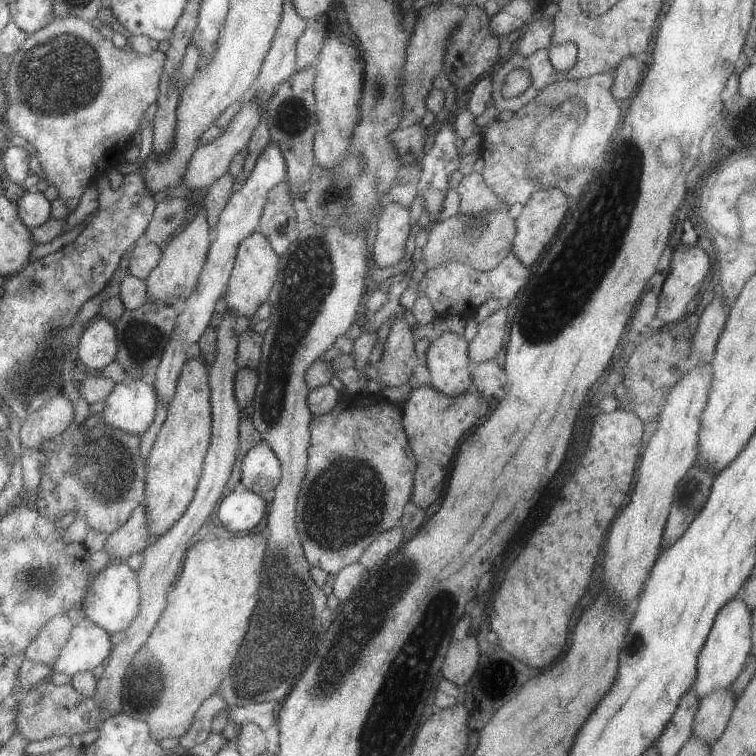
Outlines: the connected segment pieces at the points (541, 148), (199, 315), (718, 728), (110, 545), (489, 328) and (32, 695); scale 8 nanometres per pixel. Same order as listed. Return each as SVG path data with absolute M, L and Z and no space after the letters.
M615 70L581 80L553 82L507 122L483 122L479 158L485 162L481 170L485 186L507 208L513 204L525 206L529 196L541 188L559 188L567 196L581 196L595 166L603 162L599 158L605 154L619 122L621 110L611 94L613 80Z
M269 142L269 146L265 146L265 150L259 154L259 158L255 162L255 168L251 170L247 180L239 188L233 190L227 204L223 206L223 212L219 214L219 220L217 220L217 224L213 228L211 246L207 250L207 260L205 260L203 270L199 274L197 286L191 292L191 296L187 300L183 300L183 310L179 312L179 316L175 320L175 328L173 328L173 332L171 332L171 336L169 336L165 348L163 348L161 360L159 360L157 368L155 368L155 378L153 378L155 392L157 392L159 400L163 400L165 404L175 394L179 372L181 372L183 364L187 362L187 358L185 358L187 348L191 344L199 342L201 334L209 328L209 318L213 314L213 306L225 294L225 288L227 288L227 282L229 282L229 276L231 276L235 256L237 256L237 248L239 248L241 240L245 240L249 234L253 234L257 230L257 224L259 224L259 220L263 216L263 208L267 204L269 190L273 186L277 186L277 184L281 184L285 180L285 176L287 176L287 166L285 166L285 158L283 158L283 154L279 150L279 144Z
M721 690L705 696L699 702L699 708L693 716L691 724L691 738L711 746L727 728L731 712L735 708L735 698L731 692Z
M139 504L133 510L131 518L107 536L99 552L105 552L111 558L111 562L125 562L131 554L141 554L153 542L155 538L151 538L147 532L145 508L143 504Z
M501 306L495 314L491 314L479 324L477 334L469 342L469 350L467 350L467 358L471 364L489 362L491 358L497 356L505 338L505 322L511 320L507 312L509 308L511 306Z
M49 680L39 682L37 686L23 690L19 696L15 696L11 700L11 704L15 704L15 734L13 736L21 736L27 742L39 742L43 738L49 736L69 736L69 738L77 738L77 734L87 732L89 728L99 728L99 724L103 720L99 720L99 708L95 704L93 698L85 698L79 696L71 686L53 686Z

